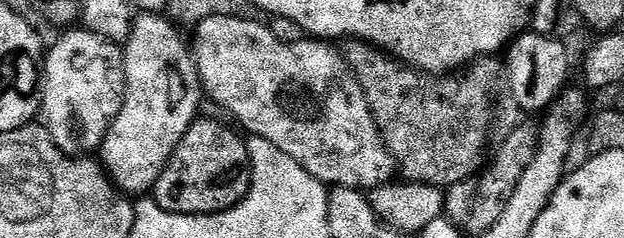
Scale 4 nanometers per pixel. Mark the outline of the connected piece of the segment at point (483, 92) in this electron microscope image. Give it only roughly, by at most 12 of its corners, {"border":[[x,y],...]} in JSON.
{"border":[[347,54],[406,179],[442,188],[519,125],[506,67]]}

